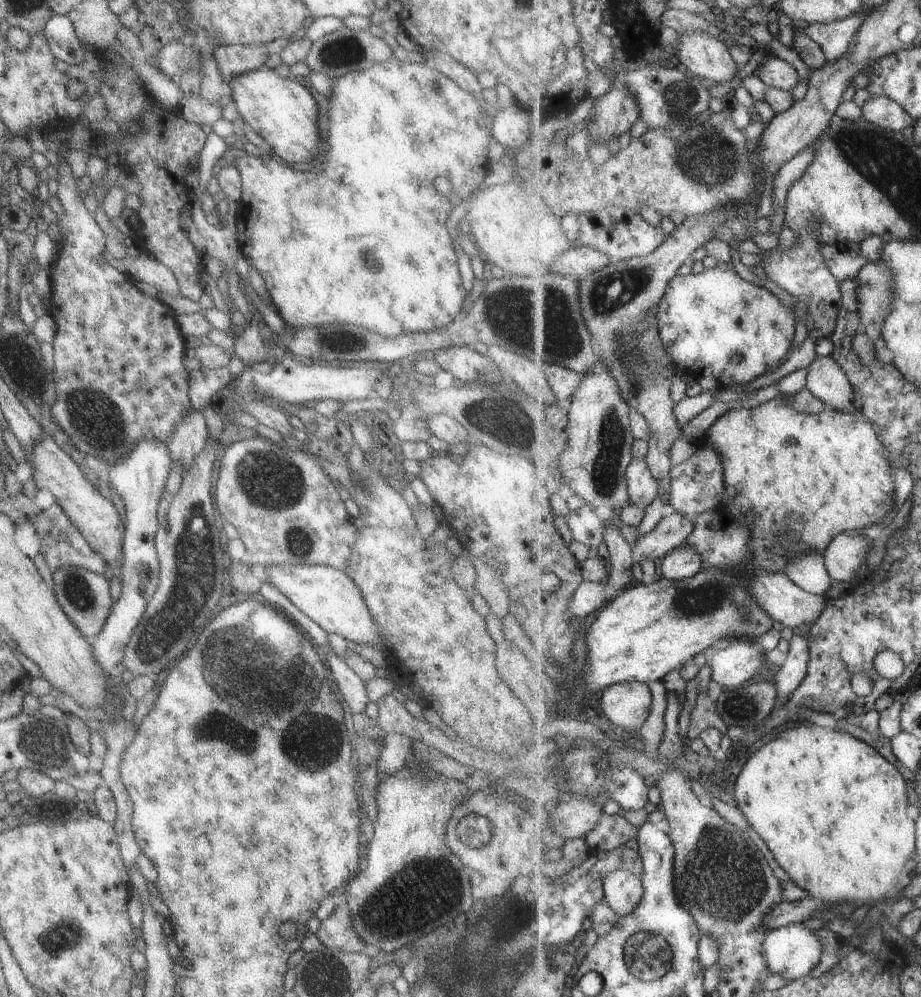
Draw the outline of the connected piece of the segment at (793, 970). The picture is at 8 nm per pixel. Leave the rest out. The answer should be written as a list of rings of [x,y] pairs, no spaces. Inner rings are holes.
[[[791,923],[766,934],[764,952],[770,966],[769,974],[778,974],[792,981],[808,975],[819,964],[823,945],[815,930],[805,927],[805,924]]]

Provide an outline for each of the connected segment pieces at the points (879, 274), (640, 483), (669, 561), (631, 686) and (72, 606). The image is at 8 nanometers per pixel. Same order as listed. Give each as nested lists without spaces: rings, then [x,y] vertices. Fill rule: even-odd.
[[[869,261],[856,276],[859,283],[859,324],[872,341],[882,337],[882,328],[896,297],[894,272],[881,261]]]
[[[633,460],[626,470],[626,479],[630,492],[629,504],[647,508],[659,495],[659,485],[646,460]]]
[[[691,545],[681,546],[672,550],[660,565],[661,576],[673,582],[681,582],[695,576],[704,568],[702,554]]]
[[[617,683],[603,692],[600,704],[606,718],[630,734],[638,732],[649,718],[653,696],[645,683]]]
[[[64,566],[52,572],[52,591],[57,604],[67,618],[85,637],[96,635],[103,626],[111,605],[114,603],[109,596],[108,581],[102,574],[92,573],[78,566]]]

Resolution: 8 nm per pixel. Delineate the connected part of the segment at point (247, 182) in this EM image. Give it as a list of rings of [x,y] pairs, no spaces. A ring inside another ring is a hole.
[[[391,58],[388,61],[383,61],[380,63],[373,63],[368,69],[363,71],[346,72],[340,77],[333,79],[330,95],[331,98],[329,98],[329,110],[327,110],[327,128],[325,128],[325,158],[323,158],[323,160],[321,160],[317,166],[313,166],[309,172],[300,172],[299,170],[295,170],[295,168],[291,167],[291,165],[285,164],[283,160],[272,156],[269,151],[267,151],[266,155],[259,158],[255,157],[254,155],[247,154],[246,156],[237,158],[233,162],[233,165],[237,169],[238,175],[240,176],[240,197],[236,202],[237,222],[234,225],[238,252],[240,252],[243,260],[245,260],[249,266],[253,266],[253,268],[257,270],[257,274],[263,278],[263,282],[265,282],[265,288],[267,292],[269,292],[273,308],[285,325],[299,327],[302,329],[312,329],[334,324],[350,324],[360,326],[369,332],[377,333],[379,336],[389,338],[396,337],[400,334],[408,335],[413,333],[426,333],[430,330],[444,327],[446,324],[449,324],[458,317],[460,305],[462,304],[463,297],[467,293],[463,287],[461,287],[461,279],[459,277],[459,271],[457,271],[457,254],[455,253],[455,250],[453,250],[453,246],[451,246],[451,236],[449,236],[449,232],[447,232],[447,228],[445,228],[447,212],[449,212],[449,210],[451,210],[451,208],[453,208],[457,202],[461,202],[461,200],[463,200],[467,194],[473,192],[473,190],[475,190],[479,184],[490,177],[487,151],[489,148],[488,144],[491,140],[491,125],[489,121],[486,121],[483,126],[479,126],[479,122],[477,122],[479,117],[481,117],[481,106],[484,105],[484,102],[480,97],[476,98],[470,92],[465,92],[462,88],[459,88],[448,76],[445,76],[439,71],[435,71],[428,64],[411,64],[409,62],[402,62],[397,58]],[[433,84],[437,84],[437,88],[439,88],[437,92],[439,92],[439,94],[435,94],[435,92],[433,92],[433,88],[431,88]],[[439,176],[441,176],[441,178],[445,178],[445,180],[449,182],[449,192],[447,192],[447,194],[439,194],[439,192],[433,188],[433,178],[439,178]]]

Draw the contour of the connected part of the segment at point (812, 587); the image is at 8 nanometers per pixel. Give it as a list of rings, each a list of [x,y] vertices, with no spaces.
[[[823,553],[798,555],[786,566],[786,574],[803,590],[814,595],[829,596],[833,584]]]

